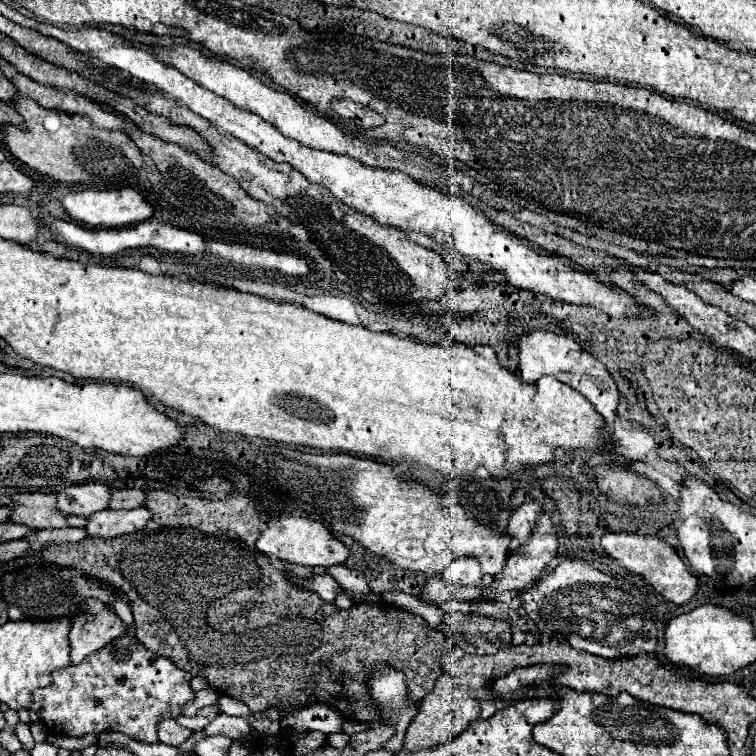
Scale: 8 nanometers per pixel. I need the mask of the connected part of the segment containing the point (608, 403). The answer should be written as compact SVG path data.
M534 329L528 333L518 331L514 335L514 345L518 347L518 367L520 367L522 379L526 383L536 383L542 375L552 375L558 381L570 385L572 389L580 391L594 405L594 409L606 419L606 431L612 433L620 393L618 393L618 387L616 387L612 375L598 359L594 359L590 353L582 351L580 345L572 337L556 335L556 333L542 331L542 329Z

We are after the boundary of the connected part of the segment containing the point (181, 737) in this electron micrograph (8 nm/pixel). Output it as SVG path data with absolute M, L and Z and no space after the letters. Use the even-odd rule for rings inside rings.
M164 719L158 725L158 741L166 743L166 745L180 745L182 741L186 741L192 735L190 729L180 727L174 719Z

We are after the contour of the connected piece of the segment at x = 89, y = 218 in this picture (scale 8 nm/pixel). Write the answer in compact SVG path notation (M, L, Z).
M84 189L84 191L68 193L66 197L62 197L60 203L72 219L76 219L84 227L92 227L92 229L126 227L126 225L132 225L132 223L142 223L144 219L148 219L152 215L152 207L134 189L114 189L114 191Z

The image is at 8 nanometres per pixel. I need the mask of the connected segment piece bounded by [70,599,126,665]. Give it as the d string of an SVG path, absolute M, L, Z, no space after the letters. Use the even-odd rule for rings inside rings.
M88 599L86 611L76 617L70 629L72 665L80 665L88 655L100 651L112 639L120 637L122 631L126 631L126 625L112 609L106 609L106 605L100 601Z

